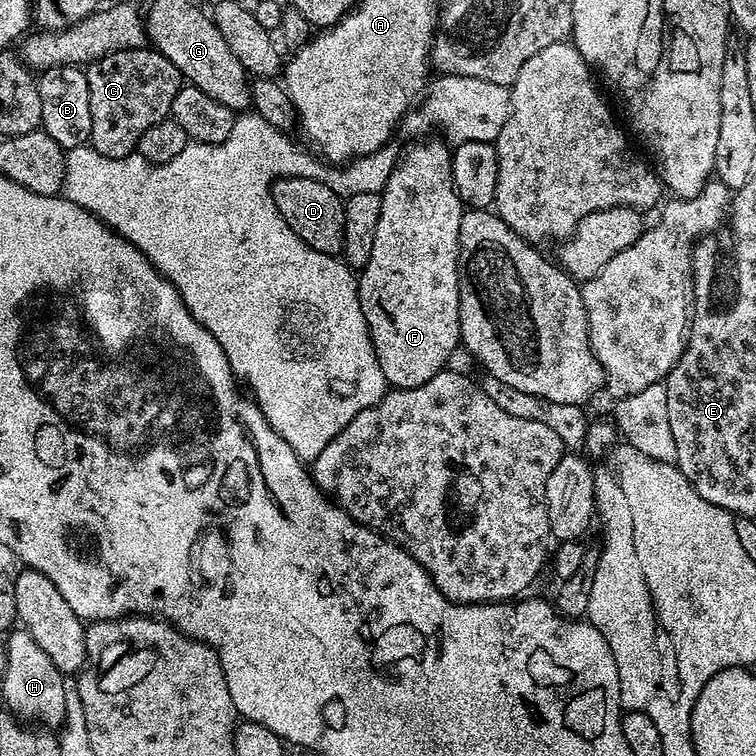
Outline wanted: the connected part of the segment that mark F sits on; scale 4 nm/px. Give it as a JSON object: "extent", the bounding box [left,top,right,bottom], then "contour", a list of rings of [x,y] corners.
{"extent":[358,139,466,388],"contour":[[[443,139],[440,140],[424,140],[421,144],[414,145],[405,156],[403,153],[402,159],[392,169],[390,178],[380,193],[382,214],[378,214],[378,230],[374,230],[374,250],[370,250],[370,262],[366,262],[358,276],[360,305],[368,323],[374,354],[384,375],[385,385],[392,388],[413,388],[422,386],[422,382],[430,382],[434,374],[445,371],[450,354],[460,344],[460,227],[466,208],[460,203],[452,177],[453,149]]]}

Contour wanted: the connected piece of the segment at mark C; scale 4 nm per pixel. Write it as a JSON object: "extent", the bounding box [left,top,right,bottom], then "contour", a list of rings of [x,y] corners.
{"extent":[86,46,182,158],"contour":[[[151,46],[127,48],[106,54],[86,68],[90,90],[90,147],[106,158],[122,158],[136,152],[136,144],[158,122],[169,119],[174,98],[182,87],[174,62]]]}

